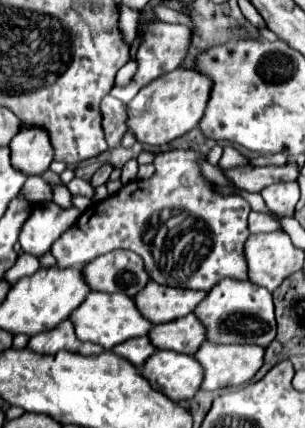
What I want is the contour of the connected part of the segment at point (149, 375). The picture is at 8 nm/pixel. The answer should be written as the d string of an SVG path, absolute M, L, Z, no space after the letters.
M156 350L142 366L140 374L168 398L190 400L202 382L202 370L192 356Z

